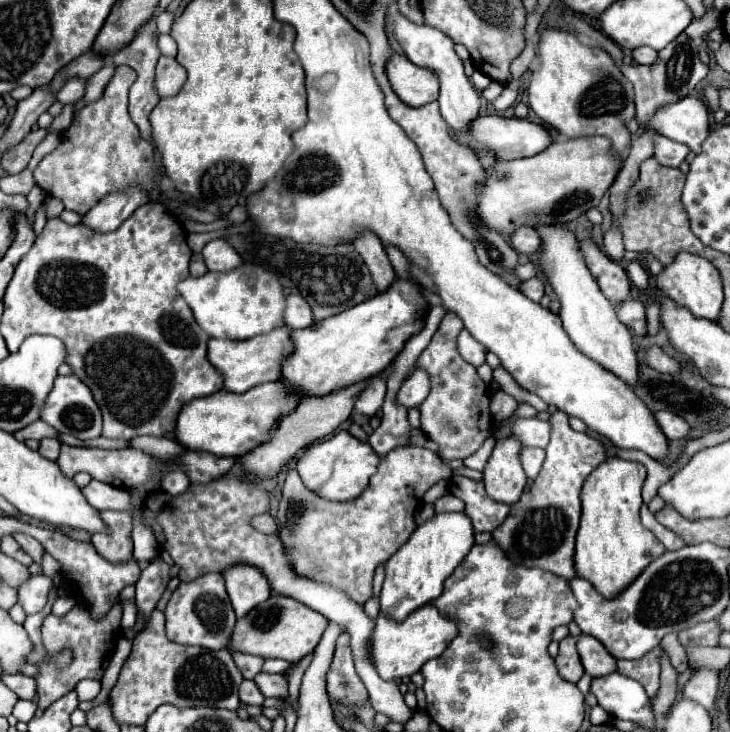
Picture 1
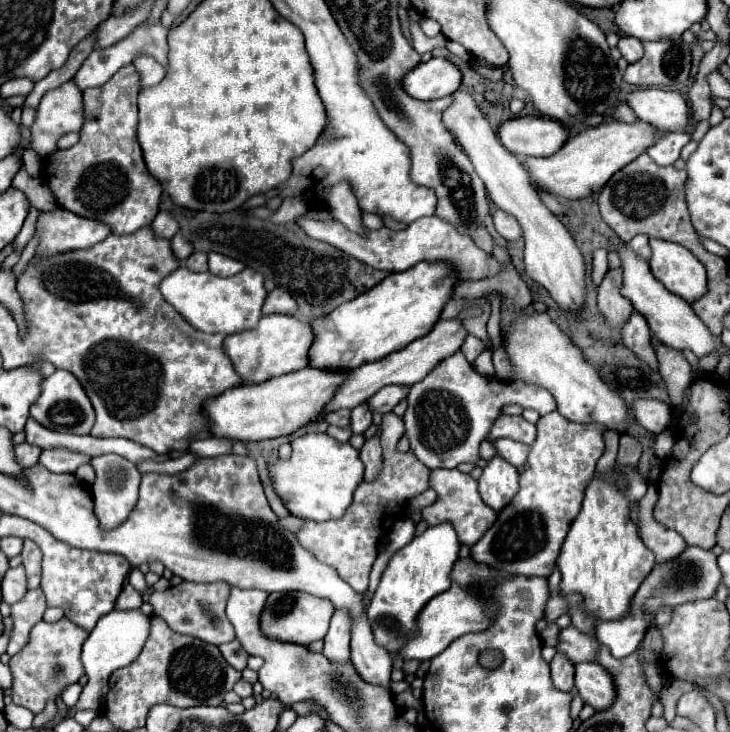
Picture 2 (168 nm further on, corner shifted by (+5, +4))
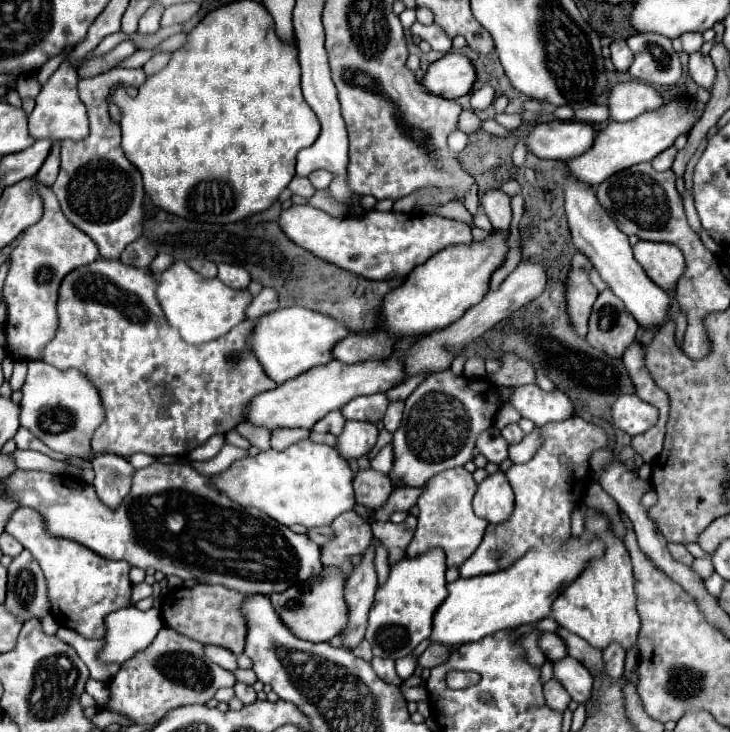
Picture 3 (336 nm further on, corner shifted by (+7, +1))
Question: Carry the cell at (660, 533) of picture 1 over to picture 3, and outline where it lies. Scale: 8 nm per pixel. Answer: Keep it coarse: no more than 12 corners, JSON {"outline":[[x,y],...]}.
{"outline":[[668,543],[679,563],[691,567],[695,557],[681,543]]}

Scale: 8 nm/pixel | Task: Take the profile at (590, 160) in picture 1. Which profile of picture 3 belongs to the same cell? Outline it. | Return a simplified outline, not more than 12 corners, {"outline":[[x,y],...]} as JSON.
{"outline":[[689,97],[611,121],[567,167],[597,187],[651,161],[697,119]]}

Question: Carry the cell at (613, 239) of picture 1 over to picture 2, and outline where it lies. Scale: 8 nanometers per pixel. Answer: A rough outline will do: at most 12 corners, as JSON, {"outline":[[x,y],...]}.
{"outline":[[605,248],[593,252],[593,282],[601,282],[609,264]]}

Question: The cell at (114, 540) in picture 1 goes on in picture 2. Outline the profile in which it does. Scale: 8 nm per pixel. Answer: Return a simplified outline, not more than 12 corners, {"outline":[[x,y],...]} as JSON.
{"outline":[[117,454],[97,456],[91,486],[103,532],[137,504],[141,474]]}

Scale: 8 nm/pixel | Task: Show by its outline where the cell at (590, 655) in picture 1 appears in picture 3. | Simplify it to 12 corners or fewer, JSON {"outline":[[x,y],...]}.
{"outline":[[555,633],[539,635],[539,647],[549,661],[567,655]]}

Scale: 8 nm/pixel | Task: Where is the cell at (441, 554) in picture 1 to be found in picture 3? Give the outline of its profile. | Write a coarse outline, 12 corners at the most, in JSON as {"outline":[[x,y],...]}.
{"outline":[[445,555],[401,559],[375,593],[365,639],[393,661],[431,635]]}

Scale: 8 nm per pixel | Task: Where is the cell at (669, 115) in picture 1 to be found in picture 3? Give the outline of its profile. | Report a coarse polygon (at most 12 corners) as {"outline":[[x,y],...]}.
{"outline":[[647,83],[611,87],[611,121],[633,121],[663,105]]}

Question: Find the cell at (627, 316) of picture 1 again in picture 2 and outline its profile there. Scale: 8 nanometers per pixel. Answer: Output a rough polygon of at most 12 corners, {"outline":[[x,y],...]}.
{"outline":[[633,312],[621,328],[625,346],[657,370],[651,330]]}

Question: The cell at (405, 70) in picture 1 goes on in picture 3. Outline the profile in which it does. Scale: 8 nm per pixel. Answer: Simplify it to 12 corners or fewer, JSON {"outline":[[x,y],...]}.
{"outline":[[451,51],[429,65],[421,85],[439,97],[471,93],[477,71]]}

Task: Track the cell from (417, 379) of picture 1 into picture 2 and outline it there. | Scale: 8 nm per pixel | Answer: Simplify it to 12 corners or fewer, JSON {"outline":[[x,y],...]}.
{"outline":[[385,386],[367,404],[387,414],[409,394],[407,386]]}

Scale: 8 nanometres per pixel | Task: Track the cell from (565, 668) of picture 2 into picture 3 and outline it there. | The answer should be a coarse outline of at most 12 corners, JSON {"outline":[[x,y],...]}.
{"outline":[[551,679],[543,685],[547,705],[553,711],[567,709],[571,701],[561,683]]}

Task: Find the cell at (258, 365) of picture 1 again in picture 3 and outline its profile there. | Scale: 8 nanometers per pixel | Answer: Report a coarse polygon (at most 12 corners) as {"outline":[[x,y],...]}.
{"outline":[[305,307],[257,321],[249,345],[285,383],[333,359],[351,331]]}

